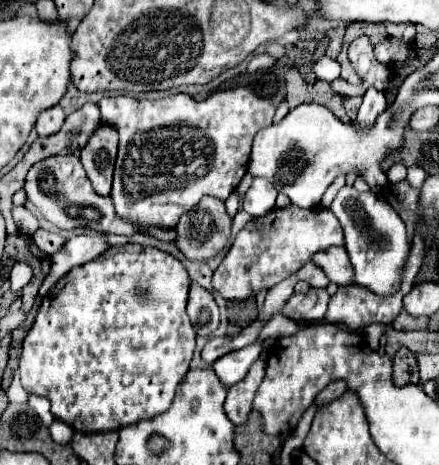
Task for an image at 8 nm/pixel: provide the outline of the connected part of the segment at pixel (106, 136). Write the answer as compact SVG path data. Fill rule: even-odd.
M101 123L97 131L89 137L85 149L81 151L81 163L87 171L87 177L93 183L93 189L99 195L109 195L113 165L119 147L119 133L113 125Z

